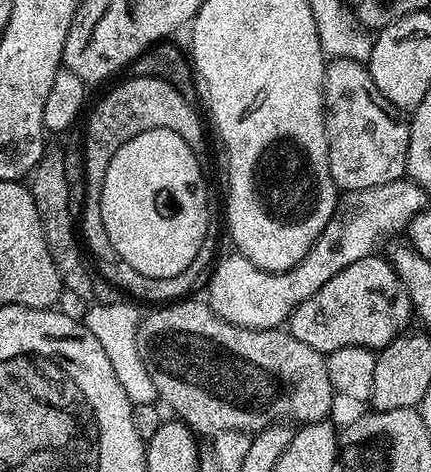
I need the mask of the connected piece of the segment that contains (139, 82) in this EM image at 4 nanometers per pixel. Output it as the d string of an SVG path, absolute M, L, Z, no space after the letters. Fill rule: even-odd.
M129 76L126 82L119 83L110 94L105 94L98 100L97 107L93 111L92 109L88 111L89 123L83 126L85 202L79 211L79 234L87 250L87 245L89 245L89 250L97 261L96 273L107 279L123 295L138 303L172 304L184 299L188 295L185 293L200 280L201 273L203 273L203 278L214 261L213 253L217 250L216 233L211 232L206 236L199 248L199 256L195 256L195 260L191 260L191 264L187 264L187 268L179 272L176 280L162 280L135 272L135 268L131 268L131 264L127 264L127 260L123 260L119 252L115 252L115 247L111 245L107 232L101 228L103 224L101 215L103 176L107 176L107 164L111 164L111 156L115 156L115 152L119 152L119 148L127 144L127 140L151 128L167 128L179 132L179 136L187 140L193 155L199 160L205 160L209 154L209 142L205 139L205 126L192 105L194 103L190 99L181 96L171 84L161 78Z

